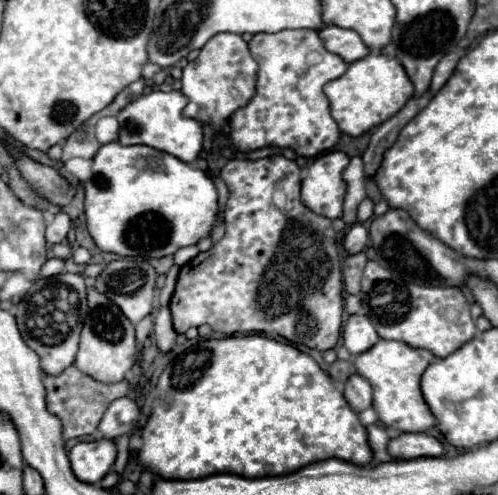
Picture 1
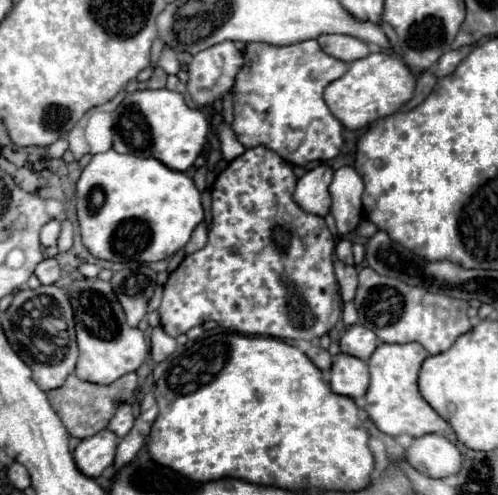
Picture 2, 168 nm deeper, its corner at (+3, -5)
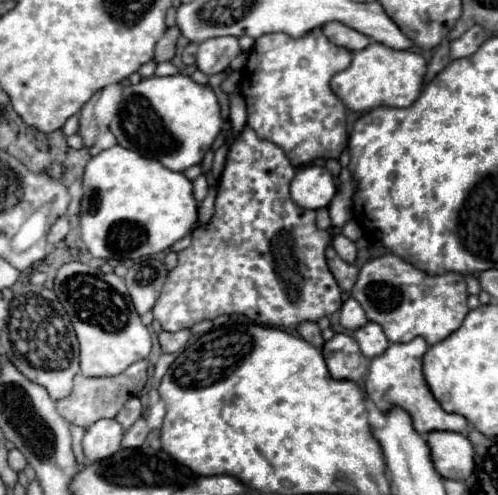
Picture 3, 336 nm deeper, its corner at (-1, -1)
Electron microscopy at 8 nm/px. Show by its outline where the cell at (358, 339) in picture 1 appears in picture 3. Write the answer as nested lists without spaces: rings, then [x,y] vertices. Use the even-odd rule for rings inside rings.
[[[372,321],[366,323],[364,327],[356,329],[356,331],[354,331],[354,339],[356,339],[360,351],[362,351],[368,359],[372,359],[372,357],[384,353],[386,347],[388,347],[388,339],[386,339],[382,327],[376,325],[376,323],[372,323]]]

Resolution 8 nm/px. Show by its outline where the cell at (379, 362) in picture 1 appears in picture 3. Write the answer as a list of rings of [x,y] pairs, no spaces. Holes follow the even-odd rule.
[[[416,337],[408,343],[390,343],[390,347],[380,357],[374,357],[370,363],[370,371],[366,377],[366,395],[374,401],[374,405],[382,413],[388,413],[388,409],[394,409],[394,407],[404,409],[412,417],[412,425],[418,433],[428,433],[436,429],[466,433],[468,421],[462,415],[446,413],[438,405],[438,401],[434,399],[434,395],[430,393],[424,381],[422,357],[426,351],[428,351],[428,343],[422,337]]]

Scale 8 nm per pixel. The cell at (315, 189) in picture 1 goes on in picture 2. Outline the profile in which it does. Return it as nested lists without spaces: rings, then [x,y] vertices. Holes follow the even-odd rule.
[[[318,165],[298,179],[296,191],[294,191],[294,201],[306,213],[314,213],[320,217],[328,215],[328,205],[332,201],[328,197],[328,185],[332,181],[332,173],[334,171],[328,165]]]

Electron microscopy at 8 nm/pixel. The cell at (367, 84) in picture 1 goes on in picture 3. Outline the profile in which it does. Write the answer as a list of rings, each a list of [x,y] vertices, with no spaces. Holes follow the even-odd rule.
[[[370,43],[366,49],[356,51],[348,69],[336,73],[330,81],[334,95],[350,111],[370,111],[382,105],[408,107],[422,91],[426,73],[426,59],[414,51],[396,51],[382,43]]]

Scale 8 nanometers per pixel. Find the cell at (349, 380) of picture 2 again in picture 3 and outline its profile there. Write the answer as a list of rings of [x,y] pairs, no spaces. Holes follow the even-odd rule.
[[[344,333],[334,335],[334,339],[324,343],[322,355],[334,379],[358,383],[368,373],[370,359],[360,353],[358,343],[350,335],[344,335]]]

